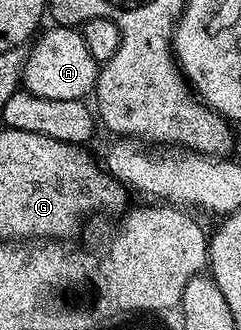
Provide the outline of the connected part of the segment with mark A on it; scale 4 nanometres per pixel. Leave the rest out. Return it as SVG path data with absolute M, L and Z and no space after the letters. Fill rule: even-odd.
M72 26L51 27L45 27L31 41L28 60L24 64L23 91L38 98L84 100L91 97L96 87L98 65L94 58L90 58L90 50L86 50L82 34Z

